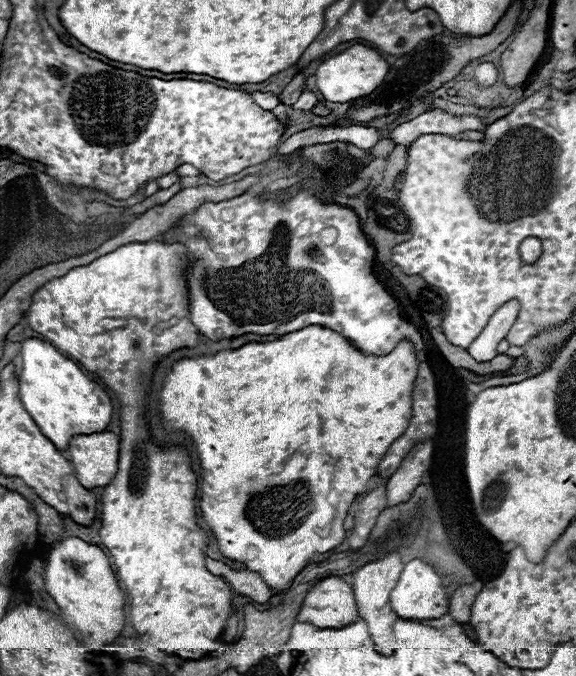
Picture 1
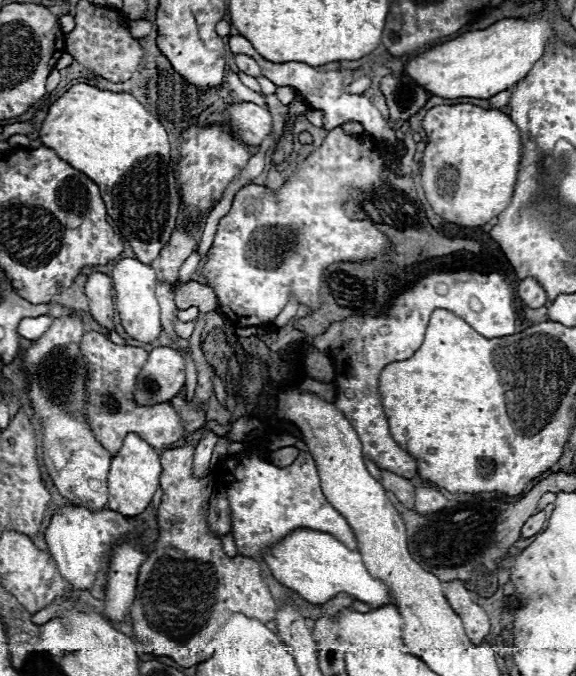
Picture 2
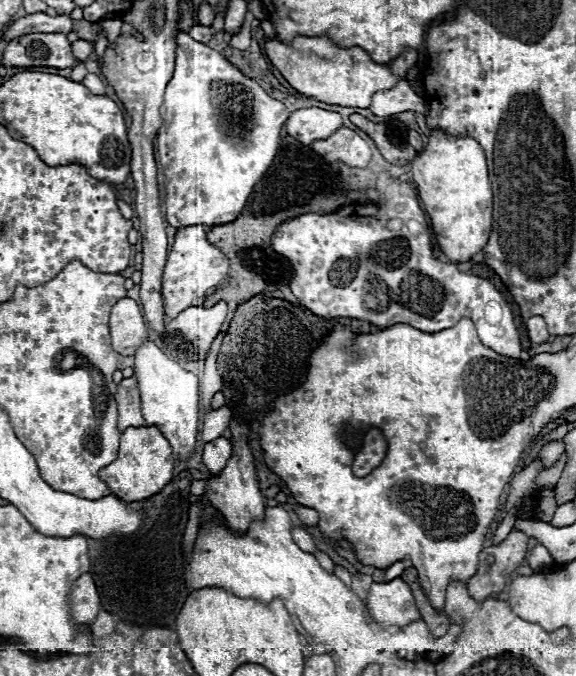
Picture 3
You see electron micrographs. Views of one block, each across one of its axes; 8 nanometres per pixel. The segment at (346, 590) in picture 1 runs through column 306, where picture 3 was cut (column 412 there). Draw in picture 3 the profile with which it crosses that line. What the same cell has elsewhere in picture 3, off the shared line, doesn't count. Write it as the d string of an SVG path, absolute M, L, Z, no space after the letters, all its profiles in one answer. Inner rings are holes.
M402 578L372 584L368 592L368 610L384 628L402 628L422 618L410 586Z

